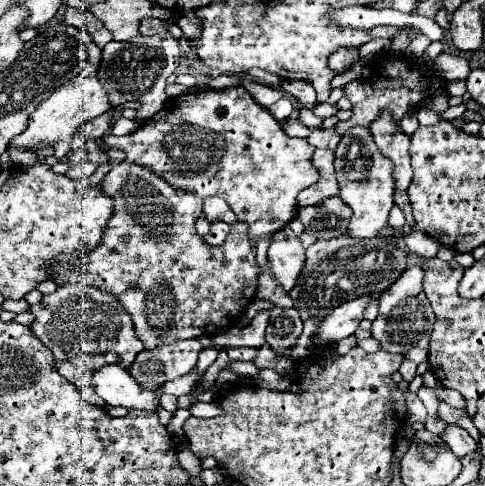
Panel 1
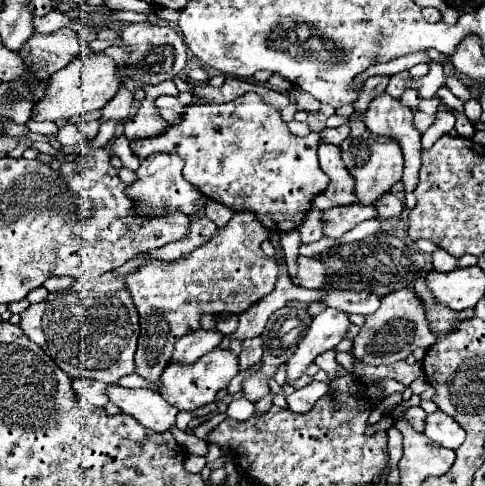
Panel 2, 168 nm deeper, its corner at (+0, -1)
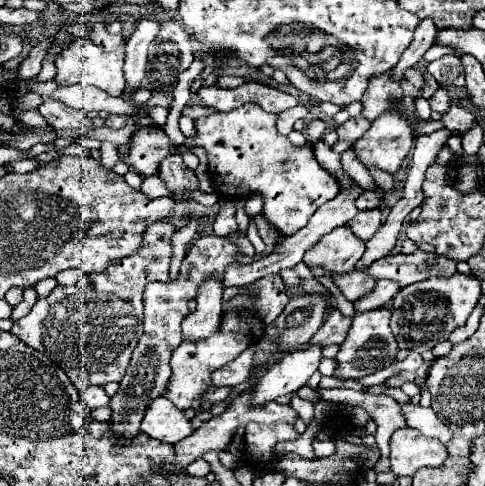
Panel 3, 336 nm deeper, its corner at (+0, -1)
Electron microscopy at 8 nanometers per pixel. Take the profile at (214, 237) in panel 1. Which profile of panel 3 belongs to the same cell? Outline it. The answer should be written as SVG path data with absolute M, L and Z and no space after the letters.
M155 222L147 226L145 236L143 236L143 246L135 254L131 254L129 258L123 258L117 264L111 264L107 270L99 274L87 274L83 278L83 290L81 290L81 284L57 286L49 296L37 298L31 312L13 324L11 334L15 334L27 346L47 354L61 370L67 372L67 376L71 378L71 382L77 386L81 394L89 386L105 386L107 382L121 382L129 366L131 352L143 334L143 326L141 326L143 324L143 290L147 282L169 280L173 234L175 234L175 226L169 222Z

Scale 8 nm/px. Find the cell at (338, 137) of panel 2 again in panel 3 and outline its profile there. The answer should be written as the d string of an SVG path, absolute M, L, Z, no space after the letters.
M361 114L355 116L355 118L349 118L345 124L341 124L337 128L337 134L339 134L339 142L333 146L335 152L345 152L349 150L367 130L369 130L371 122L367 122L367 118L363 118Z

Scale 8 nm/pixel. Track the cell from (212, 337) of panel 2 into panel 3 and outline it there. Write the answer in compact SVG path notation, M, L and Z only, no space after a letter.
M207 278L197 294L197 308L187 314L183 320L183 338L185 340L203 340L217 332L221 324L221 296L223 284L219 278Z

